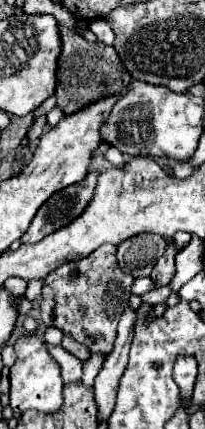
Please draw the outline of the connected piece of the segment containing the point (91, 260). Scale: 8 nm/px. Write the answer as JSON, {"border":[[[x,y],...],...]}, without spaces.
{"border":[[[105,243],[79,261],[63,263],[43,279],[43,323],[61,329],[77,343],[83,343],[91,353],[111,353],[119,315],[123,313],[123,307],[129,305],[133,277],[119,269],[115,251],[115,245]]]}

